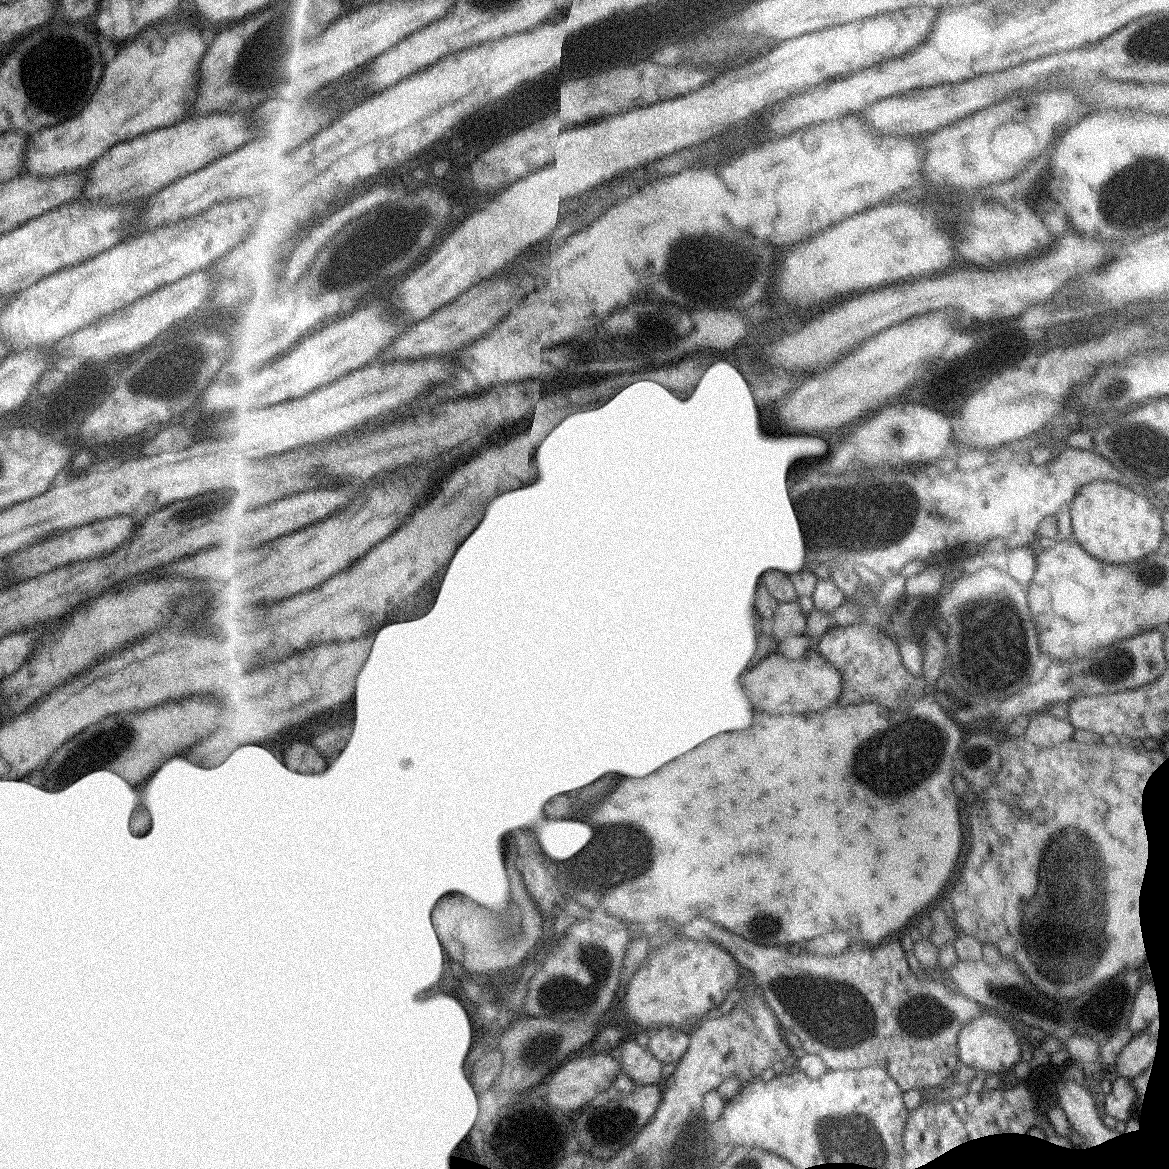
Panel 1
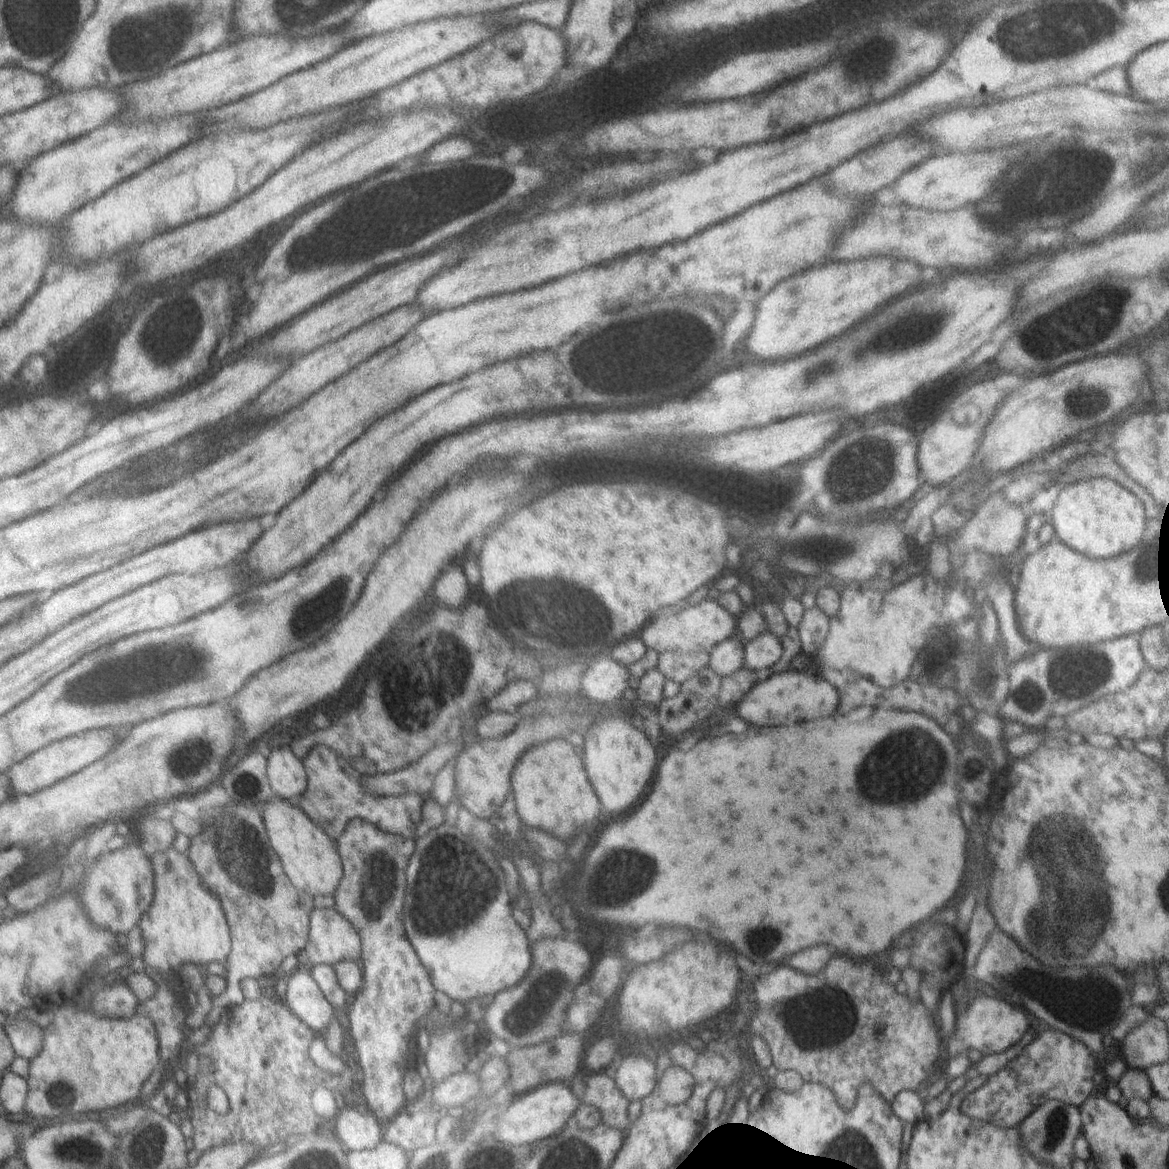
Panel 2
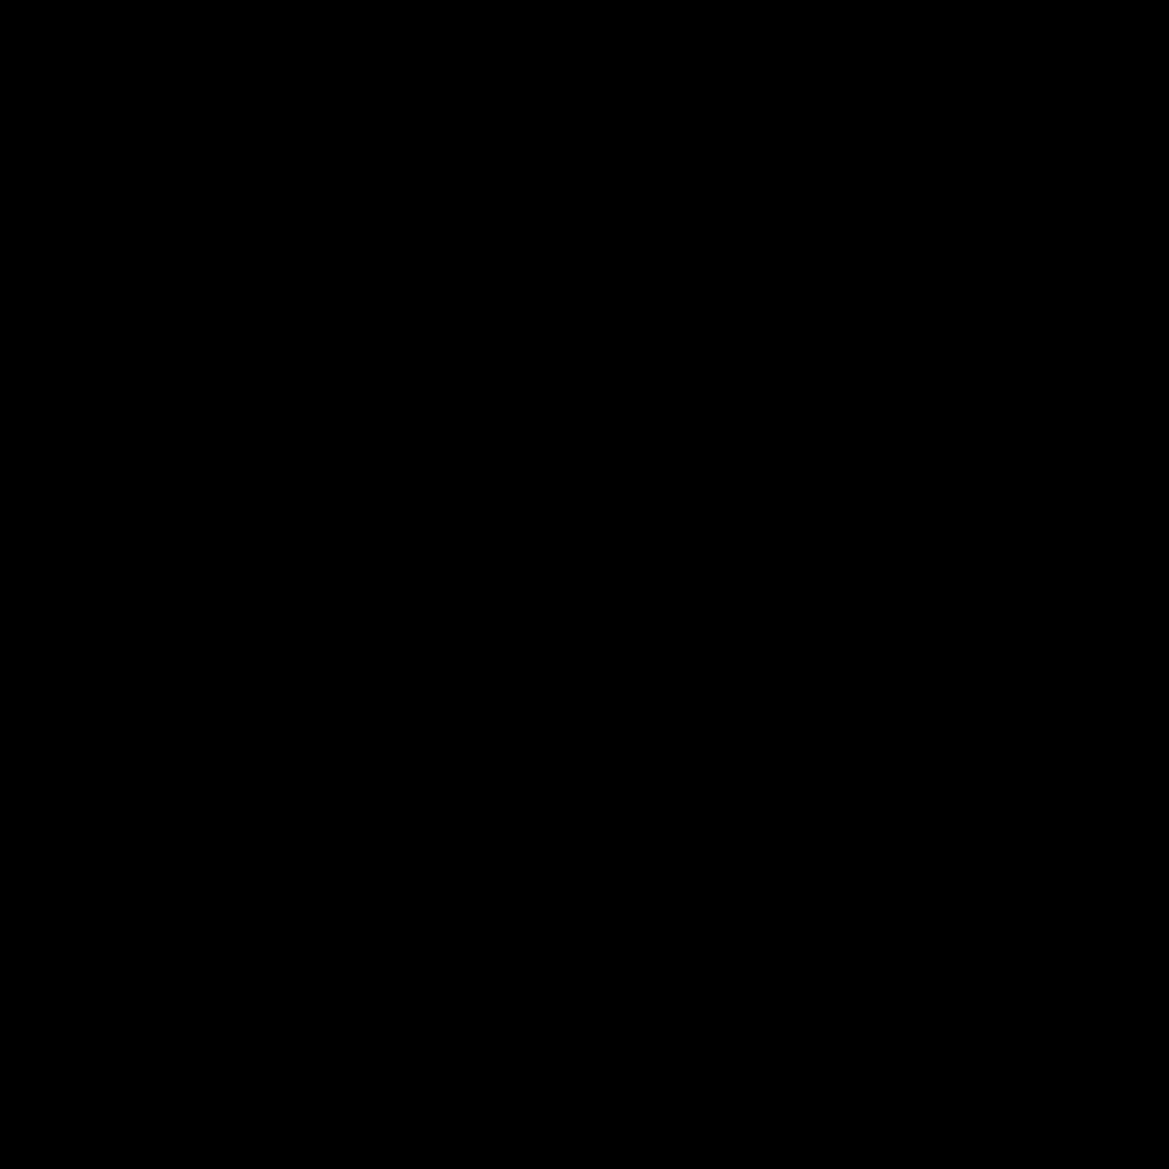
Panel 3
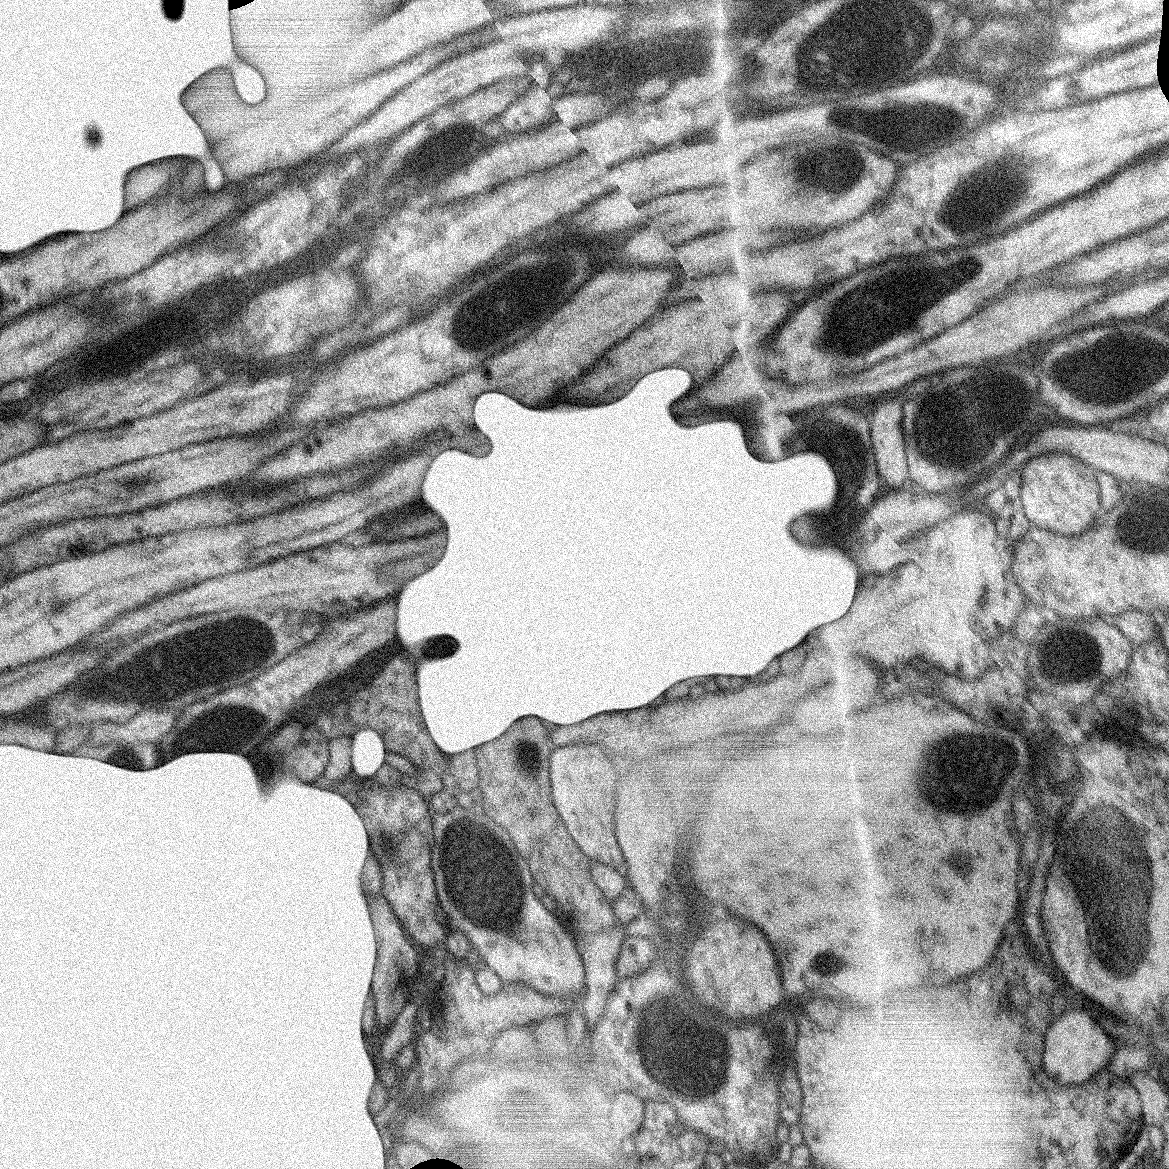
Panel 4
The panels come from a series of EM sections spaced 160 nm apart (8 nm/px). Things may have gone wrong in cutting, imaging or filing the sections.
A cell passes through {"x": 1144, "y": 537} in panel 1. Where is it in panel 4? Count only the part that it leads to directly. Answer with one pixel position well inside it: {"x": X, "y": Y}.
{"x": 1058, "y": 493}

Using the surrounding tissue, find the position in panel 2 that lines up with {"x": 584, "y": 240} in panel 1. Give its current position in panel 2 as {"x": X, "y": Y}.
{"x": 595, "y": 269}

